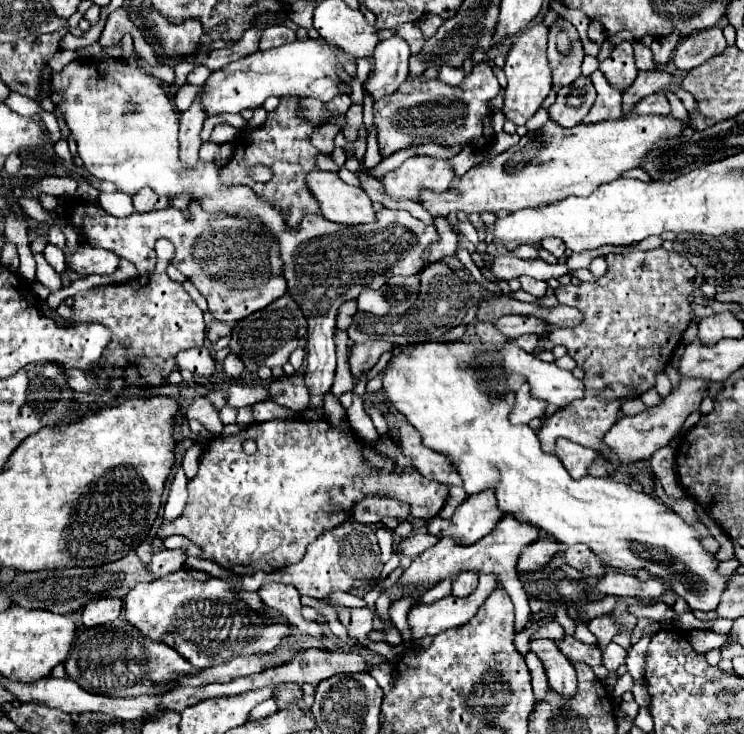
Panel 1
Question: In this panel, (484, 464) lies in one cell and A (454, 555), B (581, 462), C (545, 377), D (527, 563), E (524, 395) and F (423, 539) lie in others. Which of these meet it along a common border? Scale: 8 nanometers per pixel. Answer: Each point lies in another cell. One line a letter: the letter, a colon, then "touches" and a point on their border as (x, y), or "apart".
A: touches (525, 521)
B: touches (566, 469)
C: touches (503, 368)
D: touches (554, 538)
E: touches (510, 413)
F: apart

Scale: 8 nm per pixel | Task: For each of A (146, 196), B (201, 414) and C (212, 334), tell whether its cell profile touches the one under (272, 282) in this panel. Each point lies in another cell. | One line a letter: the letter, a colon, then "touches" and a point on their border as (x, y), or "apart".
A: touches (151, 210)
B: apart
C: touches (223, 321)

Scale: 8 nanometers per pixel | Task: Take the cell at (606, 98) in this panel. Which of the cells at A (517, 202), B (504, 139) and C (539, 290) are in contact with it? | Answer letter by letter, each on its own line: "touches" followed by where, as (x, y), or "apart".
A: touches (601, 121)
B: apart
C: apart

